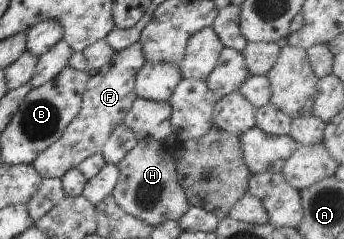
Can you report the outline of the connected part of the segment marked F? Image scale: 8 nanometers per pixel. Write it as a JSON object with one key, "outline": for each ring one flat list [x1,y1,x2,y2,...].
{"outline":[[137,41,127,49,115,52,109,63,102,67,97,75,90,76,86,83,81,111,65,127,63,135,41,155,37,155,37,159,32,163,42,178,61,179,70,169,77,168,88,157,101,154,103,145,124,121,133,101,138,98,135,93,136,77,145,62,141,43]]}

